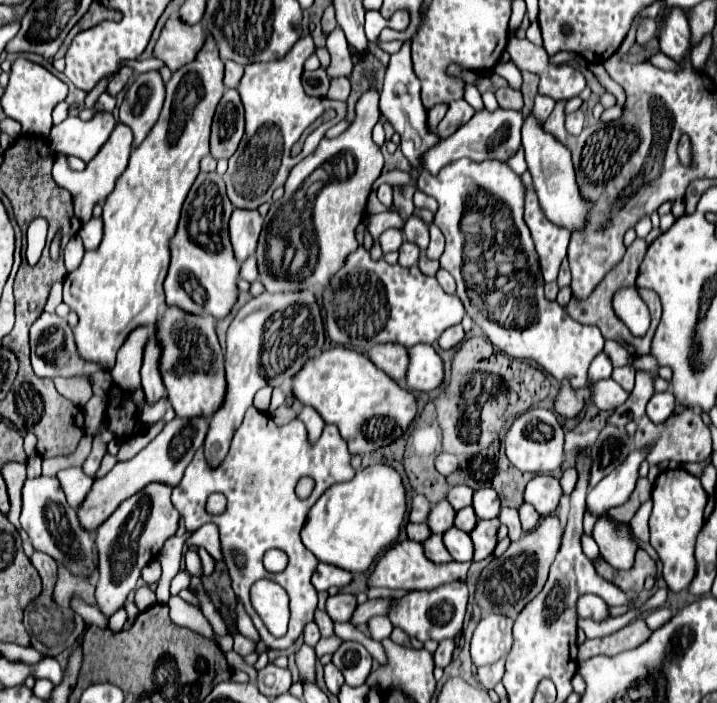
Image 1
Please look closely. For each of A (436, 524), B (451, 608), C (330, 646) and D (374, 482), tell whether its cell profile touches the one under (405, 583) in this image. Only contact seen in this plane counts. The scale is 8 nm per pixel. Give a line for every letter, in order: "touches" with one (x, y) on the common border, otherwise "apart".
A: apart
B: touches (436, 587)
C: apart
D: touches (384, 551)

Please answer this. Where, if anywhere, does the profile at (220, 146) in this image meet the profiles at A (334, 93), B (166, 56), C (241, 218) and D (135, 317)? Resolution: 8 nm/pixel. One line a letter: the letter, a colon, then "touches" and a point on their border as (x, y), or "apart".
A: apart
B: apart
C: apart
D: touches (212, 121)

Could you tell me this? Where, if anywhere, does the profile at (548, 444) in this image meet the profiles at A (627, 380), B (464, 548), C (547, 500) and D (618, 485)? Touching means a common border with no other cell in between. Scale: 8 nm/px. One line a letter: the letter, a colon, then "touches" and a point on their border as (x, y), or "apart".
A: apart
B: apart
C: touches (546, 473)
D: apart

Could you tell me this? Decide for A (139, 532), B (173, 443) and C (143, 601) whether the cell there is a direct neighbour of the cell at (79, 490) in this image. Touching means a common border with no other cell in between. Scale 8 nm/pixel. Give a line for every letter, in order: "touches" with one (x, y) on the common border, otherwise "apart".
A: apart
B: touches (86, 495)
C: apart

